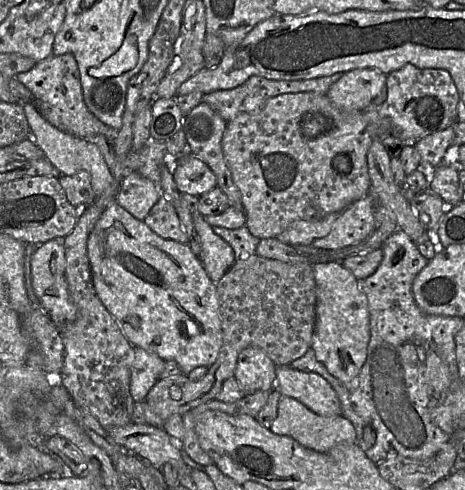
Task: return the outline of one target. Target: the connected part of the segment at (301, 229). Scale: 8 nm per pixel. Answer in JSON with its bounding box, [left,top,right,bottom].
[277,213,340,246]

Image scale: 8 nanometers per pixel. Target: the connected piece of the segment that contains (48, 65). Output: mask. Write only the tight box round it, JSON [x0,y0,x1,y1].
[15,54,118,145]

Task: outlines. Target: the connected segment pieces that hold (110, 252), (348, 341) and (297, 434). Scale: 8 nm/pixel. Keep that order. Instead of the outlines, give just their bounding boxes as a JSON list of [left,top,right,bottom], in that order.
[[87,200,223,376],[311,261,370,383],[269,396,357,452]]

